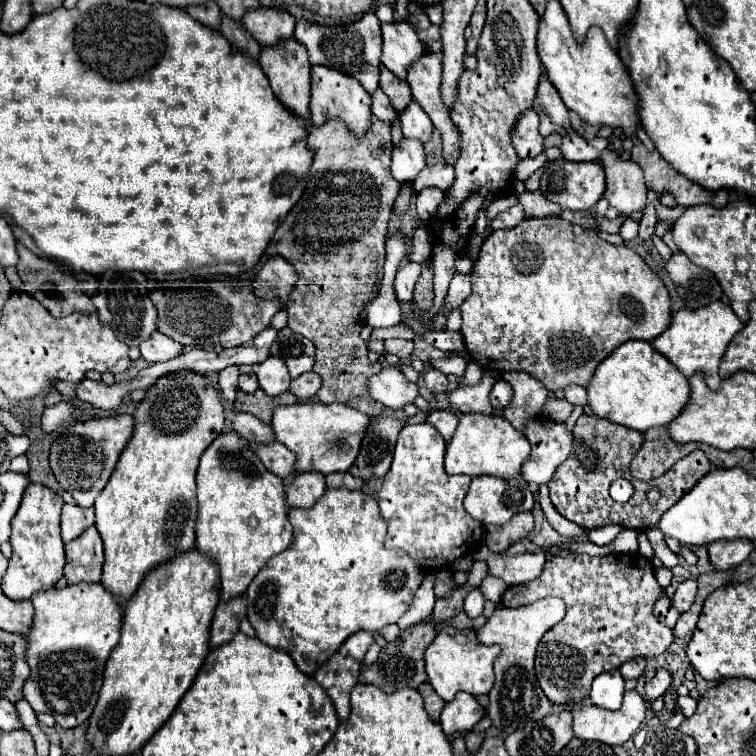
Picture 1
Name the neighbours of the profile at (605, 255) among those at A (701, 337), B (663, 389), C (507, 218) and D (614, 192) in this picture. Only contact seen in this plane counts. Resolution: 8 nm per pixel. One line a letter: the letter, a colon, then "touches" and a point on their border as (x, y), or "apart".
A: touches (665, 329)
B: touches (610, 353)
C: touches (509, 229)
D: apart

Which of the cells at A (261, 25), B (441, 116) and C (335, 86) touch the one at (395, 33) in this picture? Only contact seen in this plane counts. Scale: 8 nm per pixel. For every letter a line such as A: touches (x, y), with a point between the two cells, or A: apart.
A: apart
B: touches (412, 64)
C: apart

